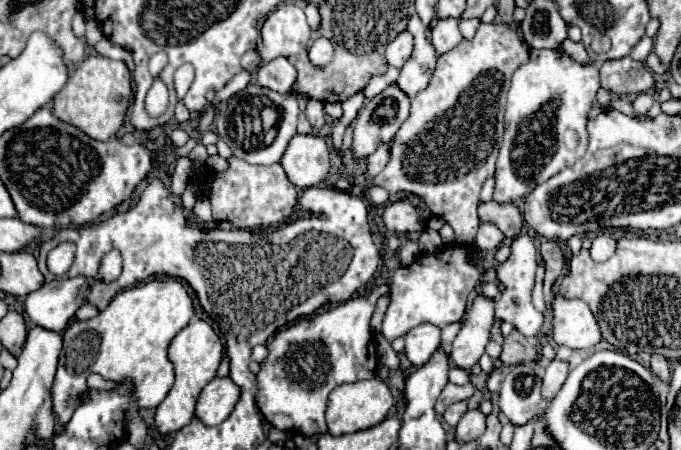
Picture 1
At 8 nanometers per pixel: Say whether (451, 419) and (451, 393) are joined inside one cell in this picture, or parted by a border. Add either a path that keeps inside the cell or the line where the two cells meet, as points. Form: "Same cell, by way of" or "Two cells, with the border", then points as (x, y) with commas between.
Two cells, with the border (440, 417), (445, 413), (445, 410), (449, 406), (451, 406), (451, 404), (454, 404), (455, 402), (467, 401)

